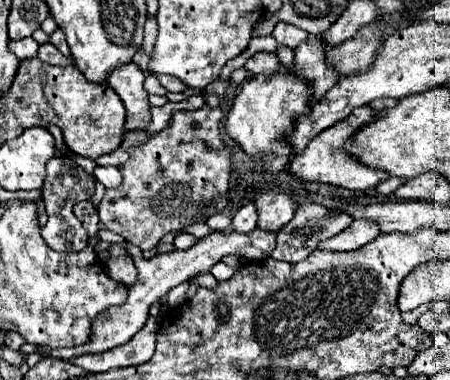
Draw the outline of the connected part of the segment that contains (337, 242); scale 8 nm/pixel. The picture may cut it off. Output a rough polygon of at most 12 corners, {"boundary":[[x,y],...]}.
{"boundary":[[352,221],[322,241],[324,251],[354,251],[376,239],[376,223]]}

